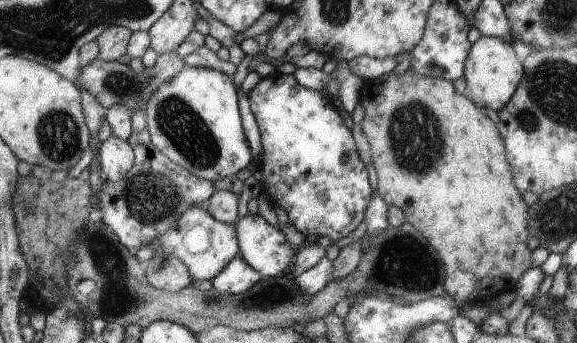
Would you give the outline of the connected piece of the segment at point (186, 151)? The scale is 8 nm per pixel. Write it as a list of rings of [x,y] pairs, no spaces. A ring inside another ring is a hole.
[[[184,65],[145,102],[145,129],[149,140],[175,164],[200,179],[215,182],[251,162],[243,121],[237,114],[237,92],[232,78],[211,68]]]

